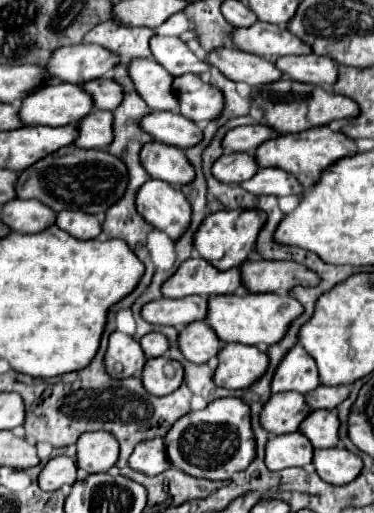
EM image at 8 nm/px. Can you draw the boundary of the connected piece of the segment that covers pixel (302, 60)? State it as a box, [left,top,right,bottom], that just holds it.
[276,56,338,86]

